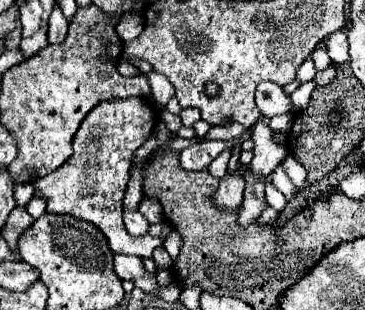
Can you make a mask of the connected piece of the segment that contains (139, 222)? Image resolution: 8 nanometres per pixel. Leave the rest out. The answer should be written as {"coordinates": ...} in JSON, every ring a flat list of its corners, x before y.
{"coordinates":[[123,210,123,222,125,222,125,228,129,230,129,234,147,234,149,222,137,210]]}

